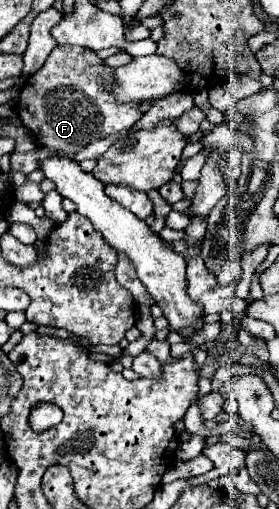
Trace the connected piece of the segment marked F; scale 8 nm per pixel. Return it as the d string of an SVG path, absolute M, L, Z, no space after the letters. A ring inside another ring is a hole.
M70 44L56 46L50 52L46 64L32 78L28 78L26 84L22 86L22 94L18 100L18 116L22 124L36 136L36 140L42 146L48 146L64 156L76 154L92 140L104 138L108 134L120 134L122 130L130 130L142 116L140 102L118 102L112 96L112 86L114 86L112 72L114 68L106 66L104 60L100 60L96 52L88 48L70 46Z

